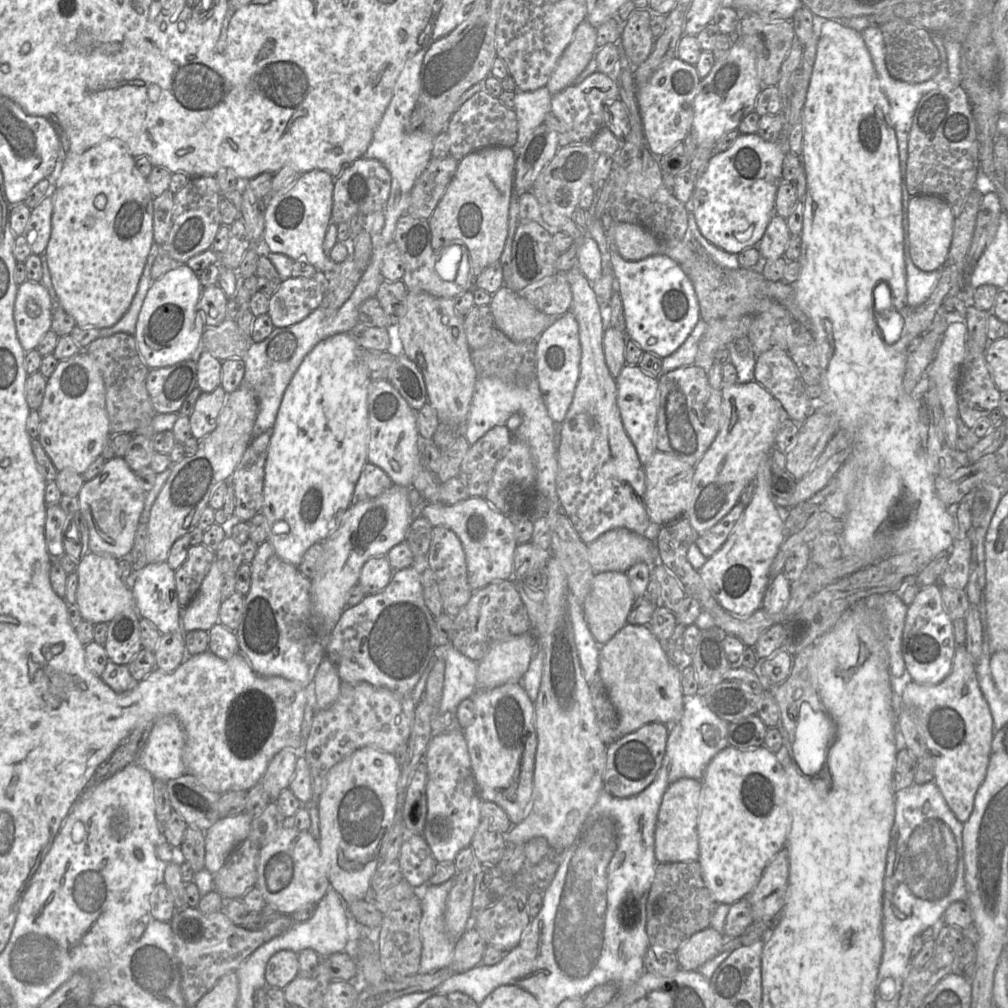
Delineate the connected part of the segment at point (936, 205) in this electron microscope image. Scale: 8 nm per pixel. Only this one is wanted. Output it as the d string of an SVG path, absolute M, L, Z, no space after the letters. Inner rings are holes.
M915 195L908 204L910 256L915 266L924 272L941 269L952 241L955 217L951 206L936 195Z

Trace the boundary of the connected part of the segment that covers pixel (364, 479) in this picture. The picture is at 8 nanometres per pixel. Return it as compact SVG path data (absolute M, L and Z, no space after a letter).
M366 462L355 485L351 504L377 497L392 485L393 482L381 468Z

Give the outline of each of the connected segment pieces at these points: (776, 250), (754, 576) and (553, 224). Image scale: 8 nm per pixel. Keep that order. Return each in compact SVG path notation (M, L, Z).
M774 214L758 243L758 250L763 260L776 260L782 257L790 241L787 220Z
M768 455L768 457L763 457L758 467L755 492L751 502L746 506L722 547L697 570L715 600L737 619L746 619L762 608L763 598L769 586L769 569L784 537L783 516L786 509L779 509L769 497L768 486L771 474L770 455Z
M576 143L560 147L535 180L531 192L536 197L544 224L550 229L558 229L578 208L579 199L584 188L592 184L592 177L597 153L590 143Z

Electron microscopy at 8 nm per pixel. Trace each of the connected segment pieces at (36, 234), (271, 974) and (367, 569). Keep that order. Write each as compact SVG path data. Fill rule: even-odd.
M49 194L31 209L24 236L33 254L45 253L51 235L53 196Z
M280 950L270 957L265 978L268 987L284 989L299 974L298 953Z
M374 556L362 566L358 584L366 595L378 594L388 586L393 573L387 556Z

